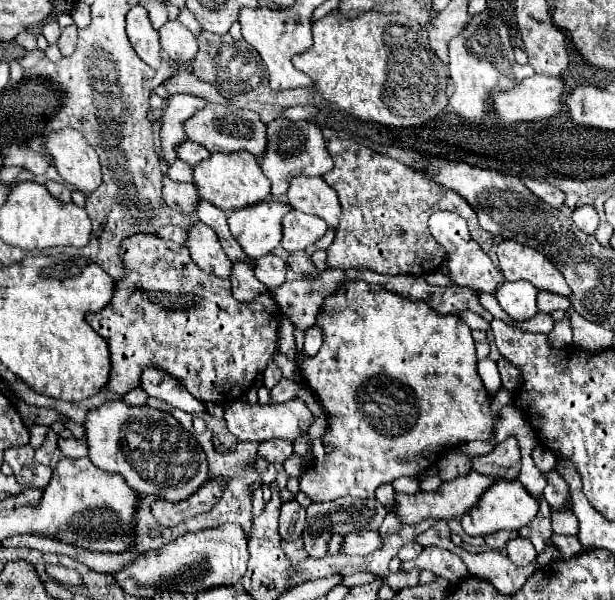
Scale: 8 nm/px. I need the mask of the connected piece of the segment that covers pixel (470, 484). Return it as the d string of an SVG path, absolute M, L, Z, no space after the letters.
M476 469L468 471L466 475L460 475L452 481L446 481L438 491L432 493L418 493L418 495L396 495L396 513L400 515L402 523L418 523L422 519L454 519L454 517L462 517L462 513L466 513L468 509L472 509L474 505L478 505L482 493L486 493L488 487L492 487L494 483L504 481L502 477L494 477L494 475L484 475L478 473Z

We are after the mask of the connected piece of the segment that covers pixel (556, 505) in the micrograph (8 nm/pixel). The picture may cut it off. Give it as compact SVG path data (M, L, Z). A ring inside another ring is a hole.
M550 471L546 473L548 477L548 485L542 493L542 497L548 501L548 505L554 509L554 511L566 511L570 509L570 489L566 485L566 481L556 473L556 471Z

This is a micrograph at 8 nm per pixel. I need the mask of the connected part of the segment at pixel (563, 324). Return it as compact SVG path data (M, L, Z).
M560 321L554 325L554 331L548 333L548 343L554 349L566 349L572 343L572 329L568 321Z

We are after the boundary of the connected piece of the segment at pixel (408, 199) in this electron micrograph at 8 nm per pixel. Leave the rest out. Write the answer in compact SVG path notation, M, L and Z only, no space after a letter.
M332 137L332 139L328 139L326 145L334 159L334 169L330 173L326 173L324 181L338 193L338 199L342 205L342 217L340 217L340 225L336 229L336 237L334 237L332 245L326 249L326 253L328 253L326 263L330 269L370 269L370 271L384 273L384 275L402 275L402 273L428 275L428 273L440 269L442 263L446 261L446 251L442 249L442 245L438 245L434 241L434 237L430 237L430 231L426 225L428 217L436 211L452 211L452 213L458 213L460 217L464 217L468 221L472 239L482 247L484 253L490 251L492 233L486 233L478 225L478 217L476 217L474 209L470 207L470 203L466 203L464 197L458 197L458 193L454 193L452 189L446 189L446 187L438 185L438 181L434 181L426 173L420 173L396 159L380 155L364 145L358 145L352 139Z

